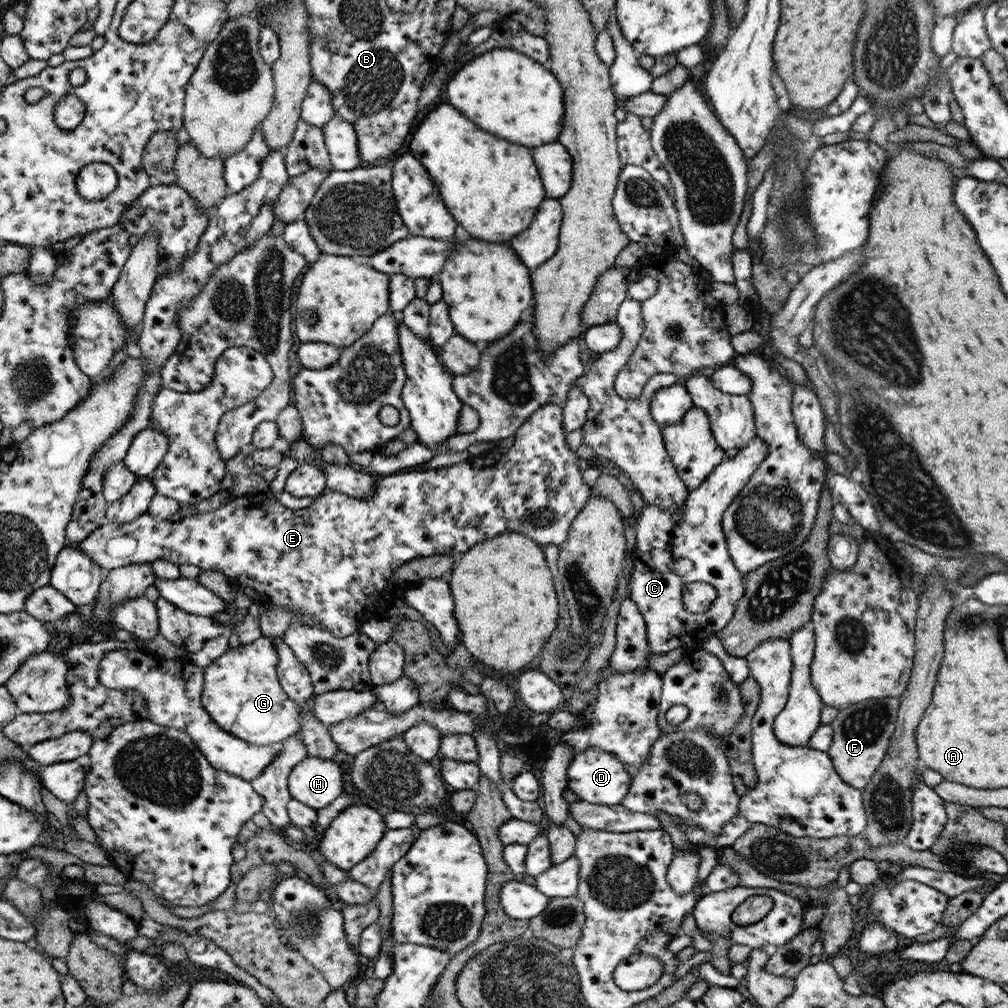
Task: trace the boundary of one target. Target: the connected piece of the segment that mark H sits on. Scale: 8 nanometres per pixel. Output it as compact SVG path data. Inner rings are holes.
M306 757L289 776L292 800L314 810L332 805L343 792L342 786L342 770L334 760L325 758Z

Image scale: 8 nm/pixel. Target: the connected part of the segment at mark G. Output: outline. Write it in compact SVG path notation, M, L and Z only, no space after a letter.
M261 637L252 644L231 648L204 671L202 706L212 720L230 734L255 745L282 743L304 724L301 707L286 694L278 674L280 658L272 640Z

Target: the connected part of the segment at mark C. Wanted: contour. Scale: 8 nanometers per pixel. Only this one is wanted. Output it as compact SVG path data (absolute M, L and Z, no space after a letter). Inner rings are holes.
M754 436L735 457L714 467L697 490L689 492L681 513L646 505L639 514L635 522L636 546L632 553L633 571L628 589L629 597L644 617L650 654L684 649L693 638L701 643L710 634L718 634L732 620L738 599L744 594L745 583L743 574L734 566L727 549L722 528L723 514L767 454L767 444ZM680 558L688 558L693 566L683 576L672 565ZM691 582L707 582L717 590L717 597L706 612L686 610L682 593Z

